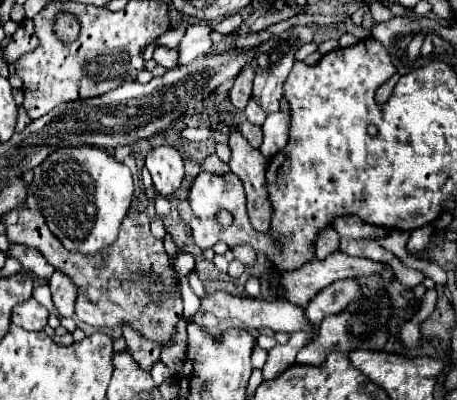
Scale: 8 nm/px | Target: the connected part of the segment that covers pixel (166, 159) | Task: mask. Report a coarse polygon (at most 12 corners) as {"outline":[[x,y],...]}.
{"outline":[[170,145],[146,155],[154,187],[162,197],[182,185],[184,163]]}

